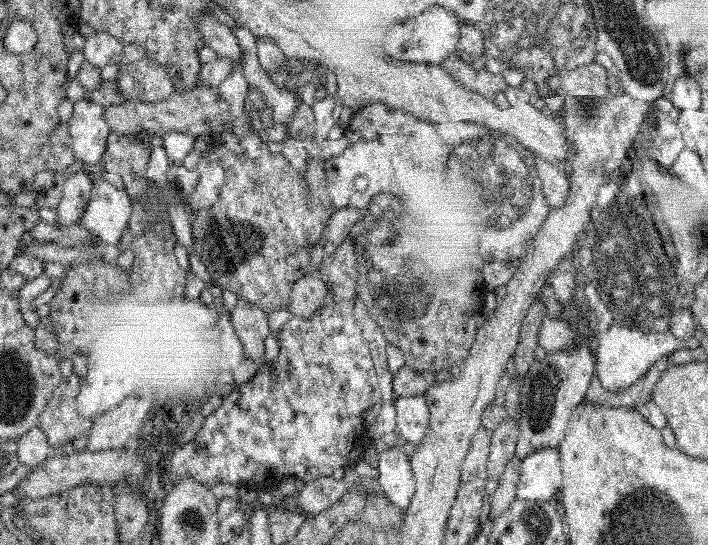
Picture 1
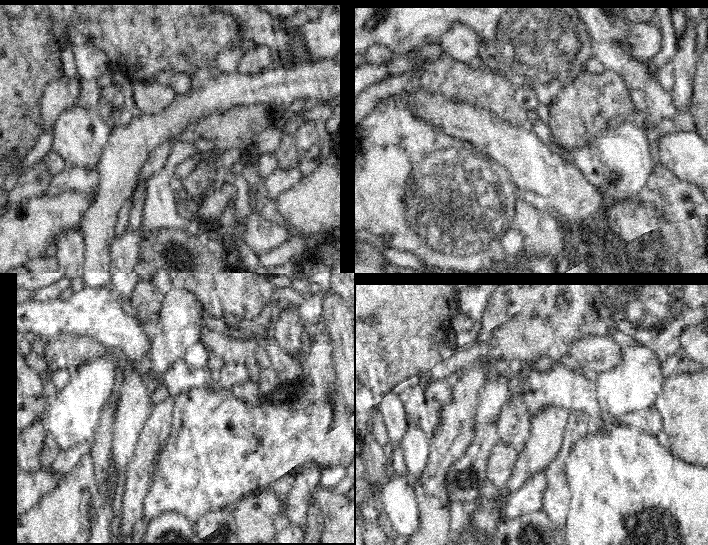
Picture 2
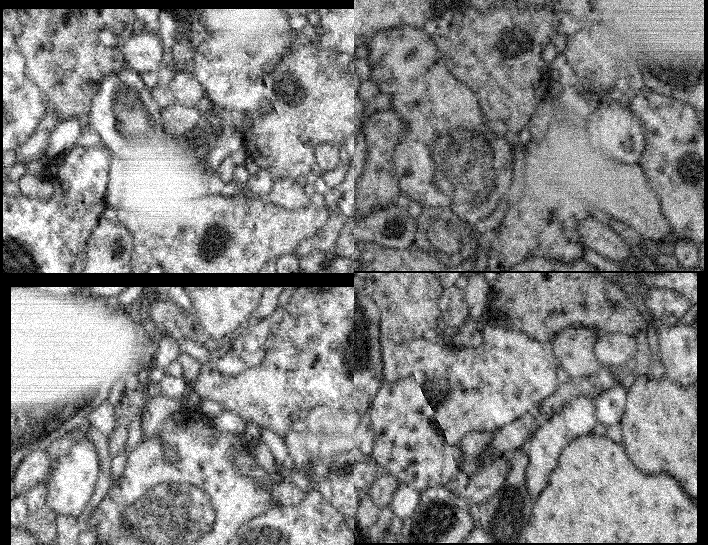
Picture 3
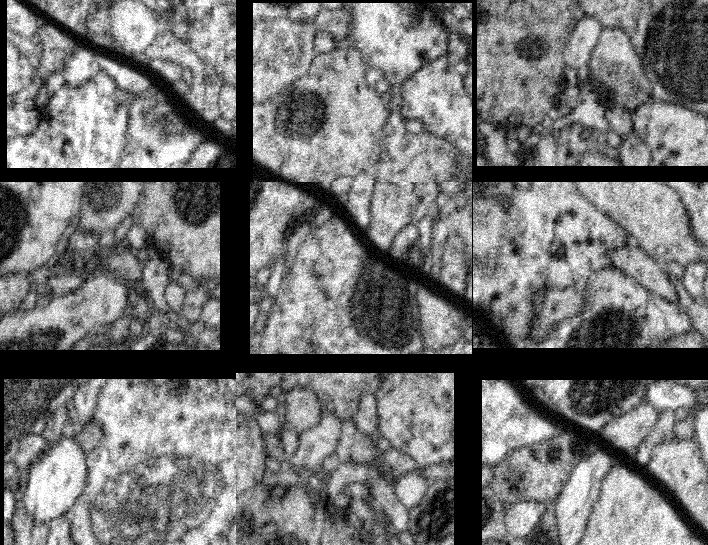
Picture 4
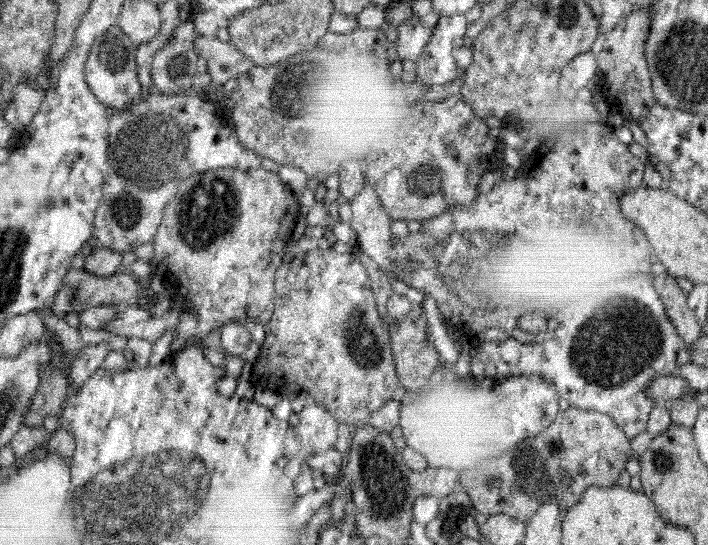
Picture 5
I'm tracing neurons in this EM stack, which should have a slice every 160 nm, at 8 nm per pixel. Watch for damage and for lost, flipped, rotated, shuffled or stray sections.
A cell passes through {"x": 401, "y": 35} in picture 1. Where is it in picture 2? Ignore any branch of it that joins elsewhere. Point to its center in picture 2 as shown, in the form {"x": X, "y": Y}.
{"x": 129, "y": 145}

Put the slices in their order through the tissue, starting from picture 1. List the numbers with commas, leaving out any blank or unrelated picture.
1, 2, 3, 4, 5

